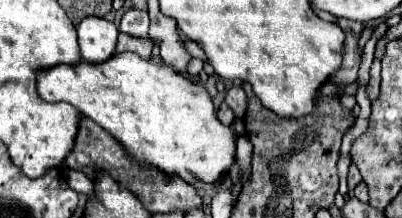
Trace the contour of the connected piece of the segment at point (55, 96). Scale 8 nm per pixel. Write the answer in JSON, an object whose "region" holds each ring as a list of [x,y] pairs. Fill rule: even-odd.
{"region":[[[87,16],[81,20],[77,36],[85,62],[39,70],[39,96],[45,102],[73,104],[113,134],[135,160],[157,166],[165,174],[177,174],[195,188],[211,190],[235,160],[235,132],[217,120],[205,88],[189,82],[169,66],[151,64],[135,52],[113,54],[117,34],[117,26],[105,18]]]}

